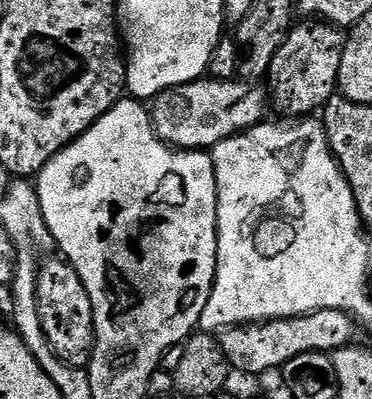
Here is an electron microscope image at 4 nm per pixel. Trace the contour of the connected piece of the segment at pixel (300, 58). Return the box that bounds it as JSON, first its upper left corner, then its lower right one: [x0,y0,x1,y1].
[267,23,347,118]

